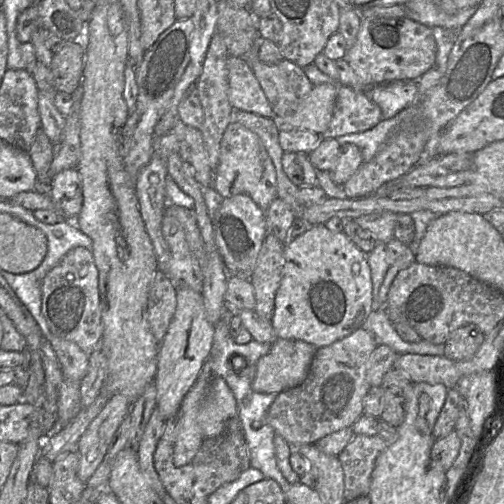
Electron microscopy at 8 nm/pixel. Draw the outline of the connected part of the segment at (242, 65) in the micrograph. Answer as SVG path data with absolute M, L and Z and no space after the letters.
M229 56L227 69L231 106L234 109L272 118L273 109L247 60L244 57Z

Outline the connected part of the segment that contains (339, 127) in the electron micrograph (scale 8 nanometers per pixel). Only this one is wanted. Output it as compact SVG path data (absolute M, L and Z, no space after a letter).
M338 85L334 114L324 138L338 138L362 133L374 128L383 120L381 108L364 90Z

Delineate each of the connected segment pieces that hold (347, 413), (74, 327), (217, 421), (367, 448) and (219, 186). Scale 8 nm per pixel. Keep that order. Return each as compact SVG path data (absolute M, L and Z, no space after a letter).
M359 327L350 335L318 348L306 379L276 396L268 409L266 423L293 448L315 444L333 432L352 427L364 414L363 399L371 387L367 381L367 363L377 346L374 336Z
M75 247L50 270L41 284L41 313L52 335L77 344L88 355L102 341L103 325L98 289L98 269L91 250Z
M220 376L210 381L197 378L186 393L176 416L176 440L173 450L173 462L180 467L188 464L197 454L203 441L224 434L229 428L240 426L237 401Z
M378 434L354 435L337 456L344 472L345 501L369 496L375 461L386 448L387 442Z
M230 122L223 134L212 185L223 198L246 194L264 210L277 198L274 164L259 136L240 123Z

